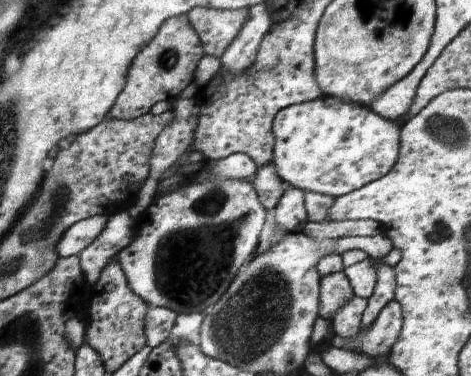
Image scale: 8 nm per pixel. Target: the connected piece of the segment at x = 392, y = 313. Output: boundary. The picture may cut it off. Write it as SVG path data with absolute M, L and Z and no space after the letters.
M393 299L380 311L377 319L368 330L360 331L349 344L335 335L332 339L332 345L377 359L379 356L390 353L400 337L403 321L403 308L396 299Z

